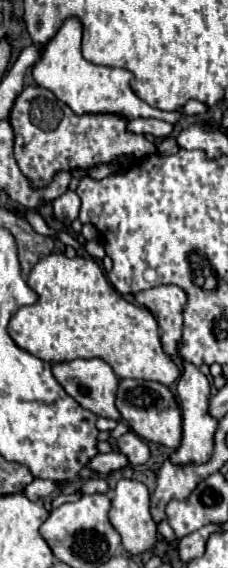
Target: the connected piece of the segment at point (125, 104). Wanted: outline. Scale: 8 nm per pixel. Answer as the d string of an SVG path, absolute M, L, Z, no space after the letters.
M68 17L62 21L58 33L40 47L40 59L32 67L32 77L34 81L52 91L60 101L68 103L70 109L78 115L82 113L116 113L128 119L138 119L138 117L156 117L168 123L176 123L182 115L180 111L160 111L144 103L134 95L130 89L132 75L126 69L114 69L114 67L102 67L86 61L80 51L80 41L82 41L82 23L76 17Z

